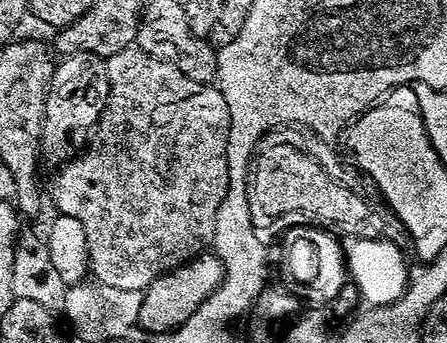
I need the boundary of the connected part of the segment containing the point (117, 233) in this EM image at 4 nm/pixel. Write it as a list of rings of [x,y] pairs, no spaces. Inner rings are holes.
[[[130,47],[107,58],[107,79],[109,80],[109,98],[105,101],[105,110],[101,112],[95,128],[87,141],[87,148],[80,155],[66,160],[65,165],[53,177],[54,210],[63,216],[73,216],[83,225],[86,232],[87,251],[89,252],[88,272],[98,277],[106,290],[122,289],[125,293],[140,294],[156,277],[168,273],[194,257],[201,256],[213,244],[215,231],[215,214],[219,212],[219,203],[225,201],[229,190],[229,168],[227,167],[227,139],[229,138],[229,112],[227,99],[223,99],[220,88],[216,84],[196,82],[187,79],[183,71],[179,71],[170,61],[160,61],[147,55],[141,49]]]

